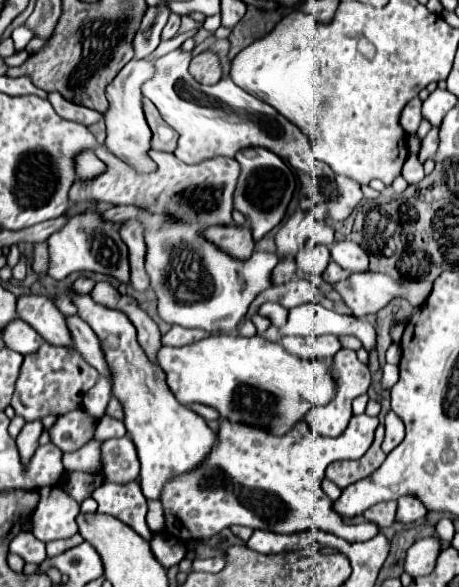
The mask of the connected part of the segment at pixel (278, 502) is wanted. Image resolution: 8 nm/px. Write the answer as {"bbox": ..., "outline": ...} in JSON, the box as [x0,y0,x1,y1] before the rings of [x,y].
{"bbox":[159,349,379,541],"outline":[[[339,349],[335,353],[331,361],[331,377],[337,385],[335,397],[327,405],[313,407],[311,413],[305,415],[305,421],[309,425],[305,421],[299,421],[291,427],[291,433],[287,431],[281,437],[275,437],[271,431],[261,427],[219,419],[217,443],[213,451],[203,459],[203,463],[197,469],[171,477],[163,485],[159,501],[163,505],[163,515],[165,515],[165,535],[175,537],[179,541],[207,541],[229,525],[247,525],[251,529],[267,529],[275,533],[299,533],[307,529],[319,529],[319,531],[327,531],[337,537],[343,537],[347,541],[367,541],[375,537],[375,533],[379,533],[379,527],[373,521],[363,521],[357,525],[345,523],[335,513],[333,501],[321,491],[321,481],[325,477],[327,465],[337,459],[359,459],[369,449],[373,441],[373,433],[379,425],[377,417],[351,413],[351,401],[367,393],[371,383],[369,369],[367,365],[359,363],[355,351]]]}

